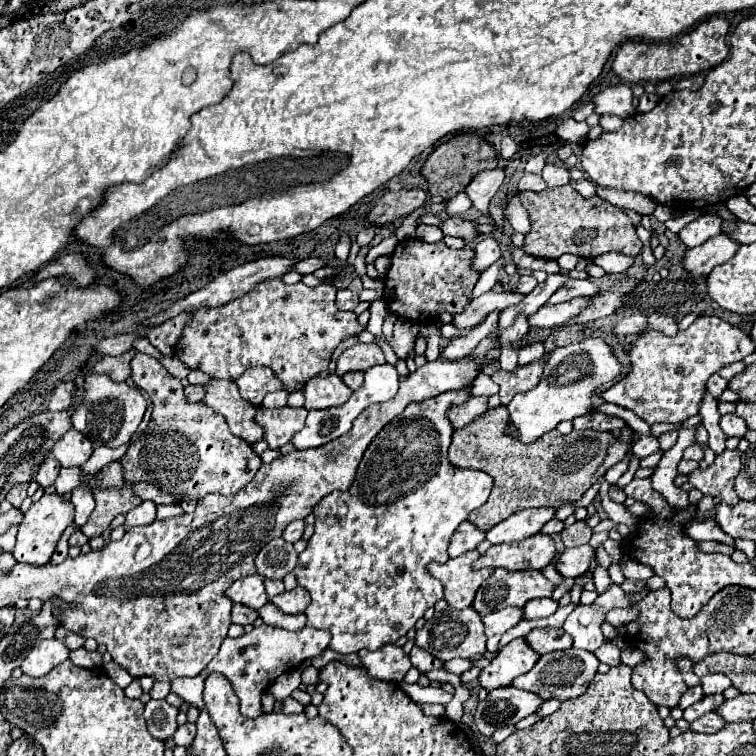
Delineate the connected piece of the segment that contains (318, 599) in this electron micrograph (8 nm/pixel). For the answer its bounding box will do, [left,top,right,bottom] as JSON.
[293,385,493,655]

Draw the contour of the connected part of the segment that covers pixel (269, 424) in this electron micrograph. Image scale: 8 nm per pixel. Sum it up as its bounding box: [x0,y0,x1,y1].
[259,407,308,449]

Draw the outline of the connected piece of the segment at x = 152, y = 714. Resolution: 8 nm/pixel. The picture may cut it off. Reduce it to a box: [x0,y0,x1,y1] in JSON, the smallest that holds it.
[145,701,177,741]

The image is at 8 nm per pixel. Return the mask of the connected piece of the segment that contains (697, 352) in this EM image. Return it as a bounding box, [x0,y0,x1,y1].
[601,315,755,425]

